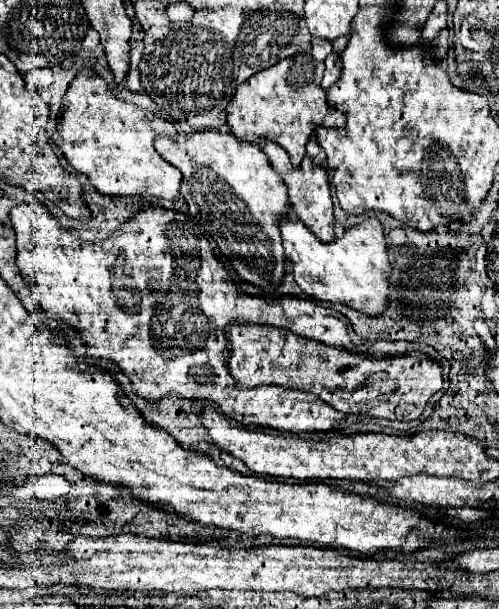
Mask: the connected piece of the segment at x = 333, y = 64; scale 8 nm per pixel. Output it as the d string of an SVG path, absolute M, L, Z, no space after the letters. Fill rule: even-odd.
M337 54L327 56L327 60L325 60L325 76L323 76L323 80L321 80L321 86L323 86L325 90L339 80L341 68L343 68L343 66L341 66L341 58L339 58Z

